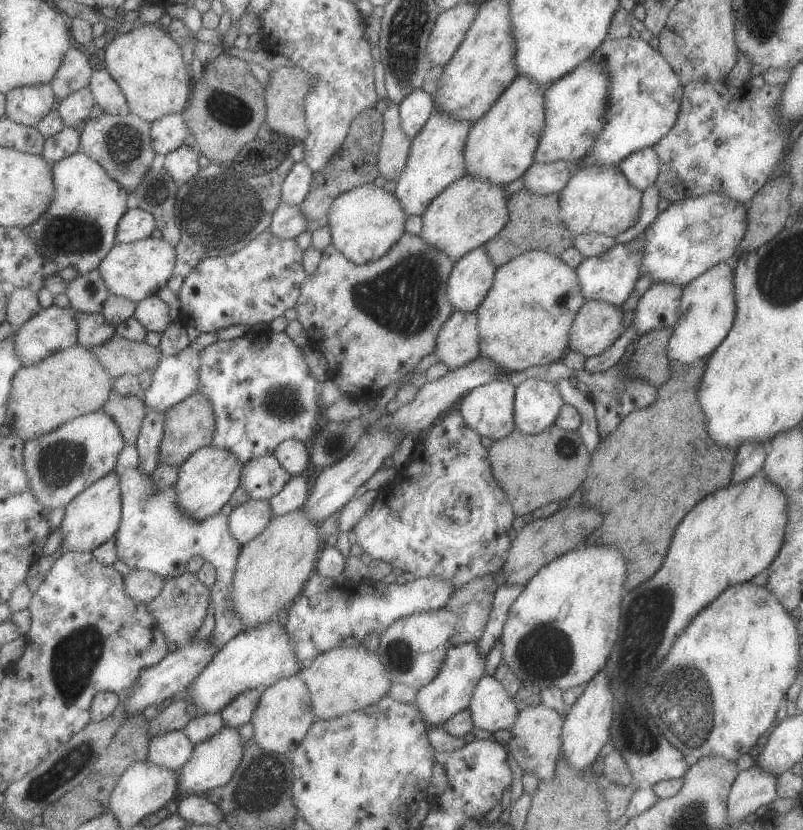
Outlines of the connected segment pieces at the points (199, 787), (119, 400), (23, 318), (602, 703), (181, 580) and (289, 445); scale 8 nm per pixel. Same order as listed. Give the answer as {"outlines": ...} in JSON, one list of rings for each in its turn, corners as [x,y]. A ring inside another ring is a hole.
{"outlines":[[[[229,725],[223,727],[212,737],[198,742],[190,761],[180,771],[181,795],[192,795],[193,793],[206,795],[211,789],[229,784],[235,773],[238,772],[245,753],[246,744],[238,728]]],[[[113,388],[110,401],[104,406],[103,411],[119,423],[129,444],[138,444],[142,426],[149,411],[143,398],[123,396]]],[[[21,287],[9,295],[7,321],[14,330],[18,330],[43,309],[37,293],[30,288]]],[[[603,668],[585,683],[583,692],[571,706],[567,707],[562,722],[560,752],[573,769],[577,771],[587,770],[586,766],[593,763],[599,749],[605,744],[605,740],[610,738],[609,727],[613,716],[613,705],[611,681]]],[[[186,572],[183,576],[167,579],[165,590],[161,596],[149,603],[151,612],[174,647],[184,647],[203,628],[212,602],[212,589],[209,585],[201,582],[198,574]]],[[[297,439],[282,442],[274,455],[293,476],[305,474],[313,464],[311,445]]]]}

